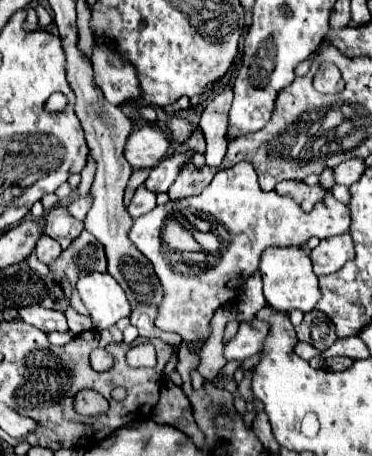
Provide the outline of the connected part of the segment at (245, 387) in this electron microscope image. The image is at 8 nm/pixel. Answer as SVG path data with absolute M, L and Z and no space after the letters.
M253 369L245 371L243 381L239 383L239 393L243 395L243 399L245 399L245 401L251 401L251 399L253 399L253 393L251 393L251 377L253 377Z

